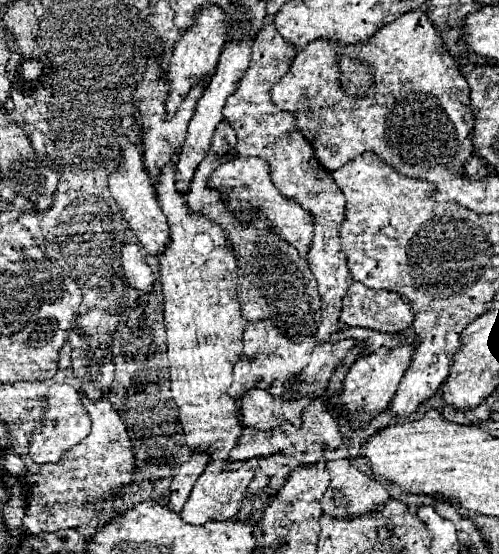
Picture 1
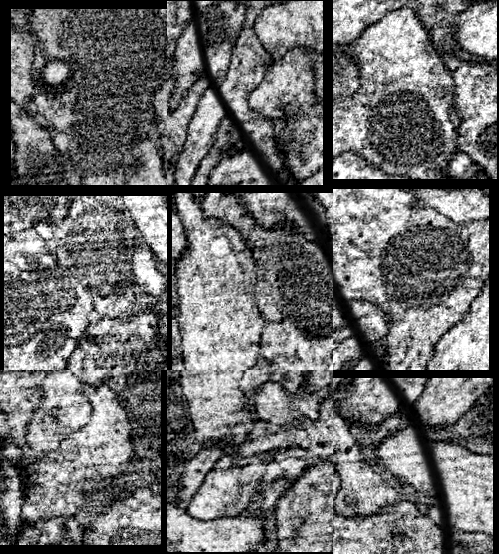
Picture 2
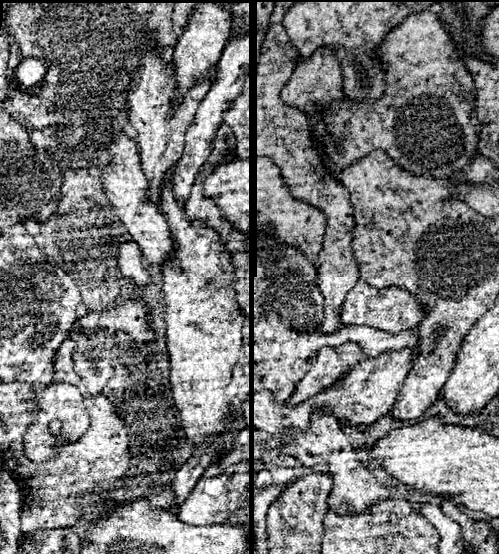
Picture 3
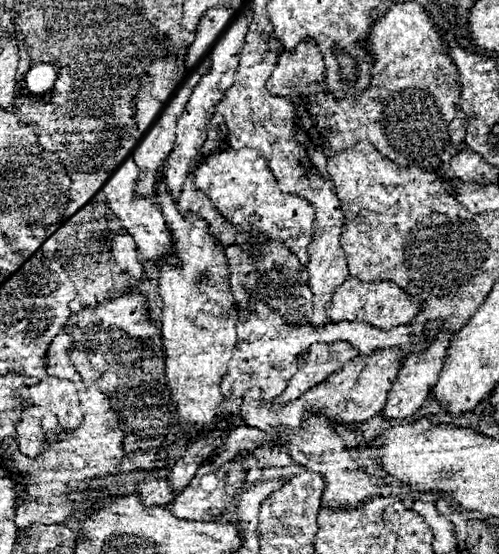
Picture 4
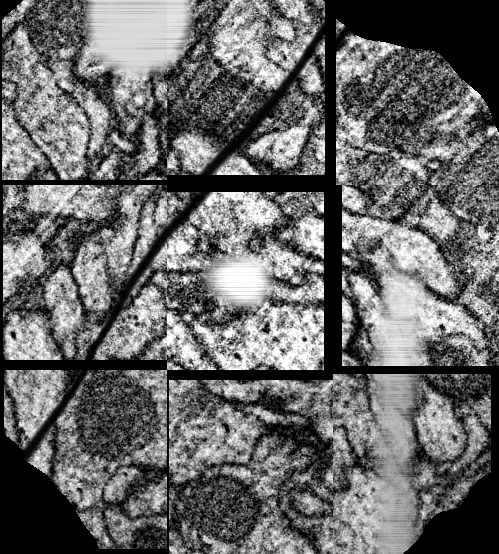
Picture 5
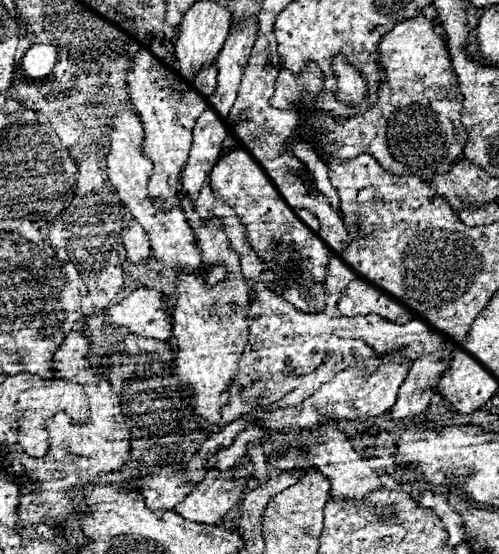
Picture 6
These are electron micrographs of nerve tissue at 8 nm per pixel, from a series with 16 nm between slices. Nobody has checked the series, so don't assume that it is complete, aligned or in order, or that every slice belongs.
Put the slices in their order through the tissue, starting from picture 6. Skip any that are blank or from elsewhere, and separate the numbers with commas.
6, 5, 4, 3, 2, 1

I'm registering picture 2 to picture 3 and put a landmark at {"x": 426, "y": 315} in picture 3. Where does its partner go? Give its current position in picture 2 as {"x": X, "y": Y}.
{"x": 396, "y": 325}

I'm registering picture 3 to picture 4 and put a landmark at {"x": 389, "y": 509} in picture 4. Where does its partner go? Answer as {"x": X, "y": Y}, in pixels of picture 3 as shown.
{"x": 395, "y": 511}

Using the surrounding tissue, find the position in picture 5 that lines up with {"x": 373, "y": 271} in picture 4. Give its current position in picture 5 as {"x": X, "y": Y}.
{"x": 153, "y": 352}

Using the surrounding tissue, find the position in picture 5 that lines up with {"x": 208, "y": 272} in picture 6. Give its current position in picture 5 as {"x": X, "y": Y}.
{"x": 262, "y": 238}

